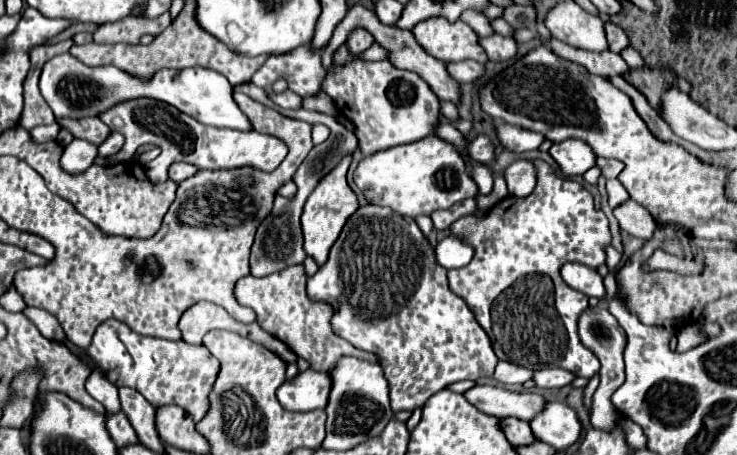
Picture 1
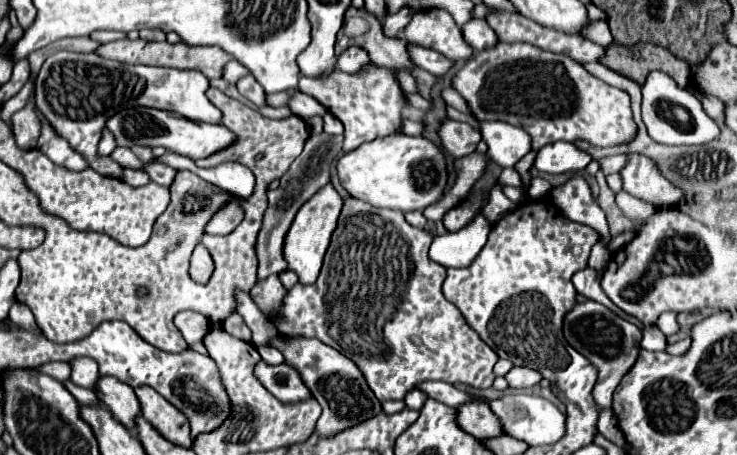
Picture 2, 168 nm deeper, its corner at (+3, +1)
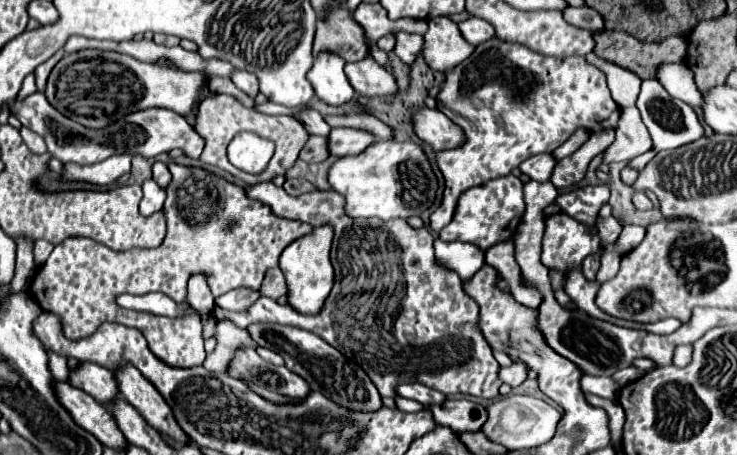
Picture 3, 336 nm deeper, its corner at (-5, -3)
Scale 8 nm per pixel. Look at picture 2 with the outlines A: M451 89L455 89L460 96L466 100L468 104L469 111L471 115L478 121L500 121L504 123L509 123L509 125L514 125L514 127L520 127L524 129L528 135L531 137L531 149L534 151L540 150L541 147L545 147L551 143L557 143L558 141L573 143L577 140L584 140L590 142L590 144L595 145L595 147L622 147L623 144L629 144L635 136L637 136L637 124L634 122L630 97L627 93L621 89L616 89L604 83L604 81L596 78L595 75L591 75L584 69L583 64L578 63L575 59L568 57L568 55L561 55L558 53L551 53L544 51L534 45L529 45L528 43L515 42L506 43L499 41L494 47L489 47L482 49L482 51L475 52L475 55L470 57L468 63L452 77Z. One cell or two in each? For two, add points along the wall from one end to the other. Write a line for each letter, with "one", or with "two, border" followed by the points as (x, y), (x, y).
A: one

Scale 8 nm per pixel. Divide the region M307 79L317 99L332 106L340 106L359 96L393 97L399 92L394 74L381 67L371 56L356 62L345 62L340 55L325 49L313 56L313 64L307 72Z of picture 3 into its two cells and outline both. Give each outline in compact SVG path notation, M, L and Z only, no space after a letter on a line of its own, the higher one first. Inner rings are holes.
M323 49L313 56L307 79L317 99L328 105L340 106L357 97L356 91L344 74L344 65L344 59L329 50Z
M371 56L345 62L343 70L357 97L393 97L399 92L394 74L381 67Z

